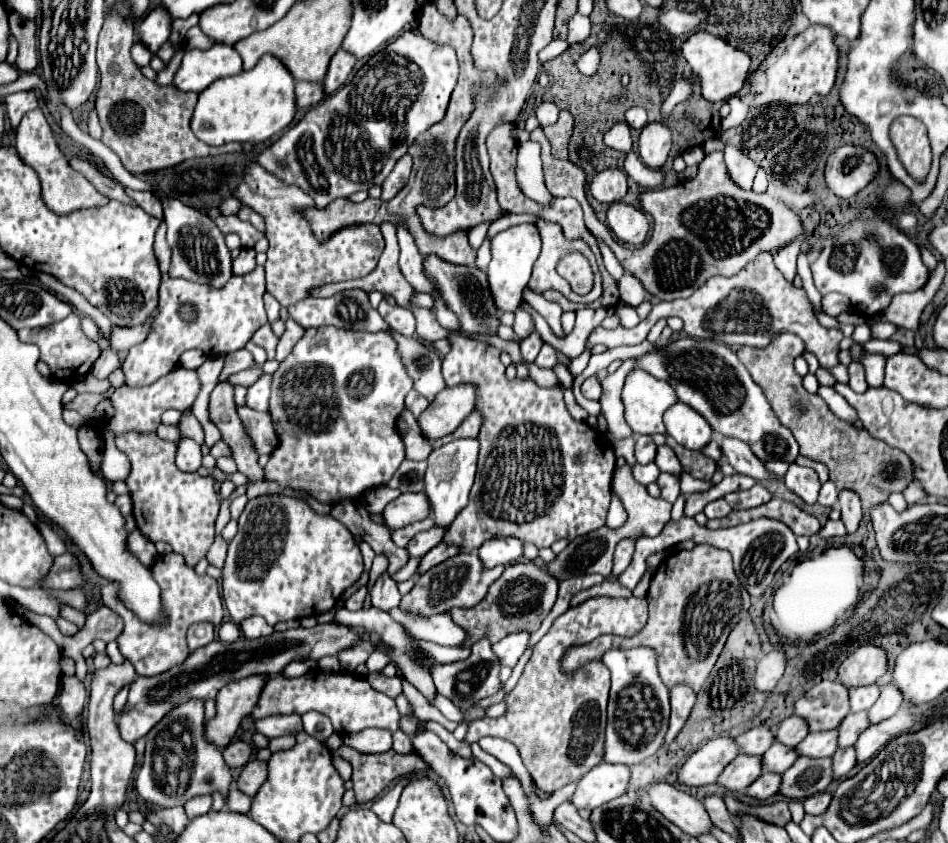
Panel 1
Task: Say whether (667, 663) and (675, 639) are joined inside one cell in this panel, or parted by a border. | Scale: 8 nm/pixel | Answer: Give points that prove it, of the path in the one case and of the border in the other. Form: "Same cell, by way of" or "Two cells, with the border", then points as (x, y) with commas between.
Same cell, by way of (678, 654)

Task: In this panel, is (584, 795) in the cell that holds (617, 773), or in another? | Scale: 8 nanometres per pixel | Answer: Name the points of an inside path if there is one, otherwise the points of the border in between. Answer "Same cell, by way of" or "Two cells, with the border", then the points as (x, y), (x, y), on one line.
Same cell, by way of (604, 787)

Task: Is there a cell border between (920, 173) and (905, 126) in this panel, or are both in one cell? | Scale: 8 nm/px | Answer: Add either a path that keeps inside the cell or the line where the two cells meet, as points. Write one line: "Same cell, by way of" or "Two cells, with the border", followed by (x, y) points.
Same cell, by way of (917, 147)

